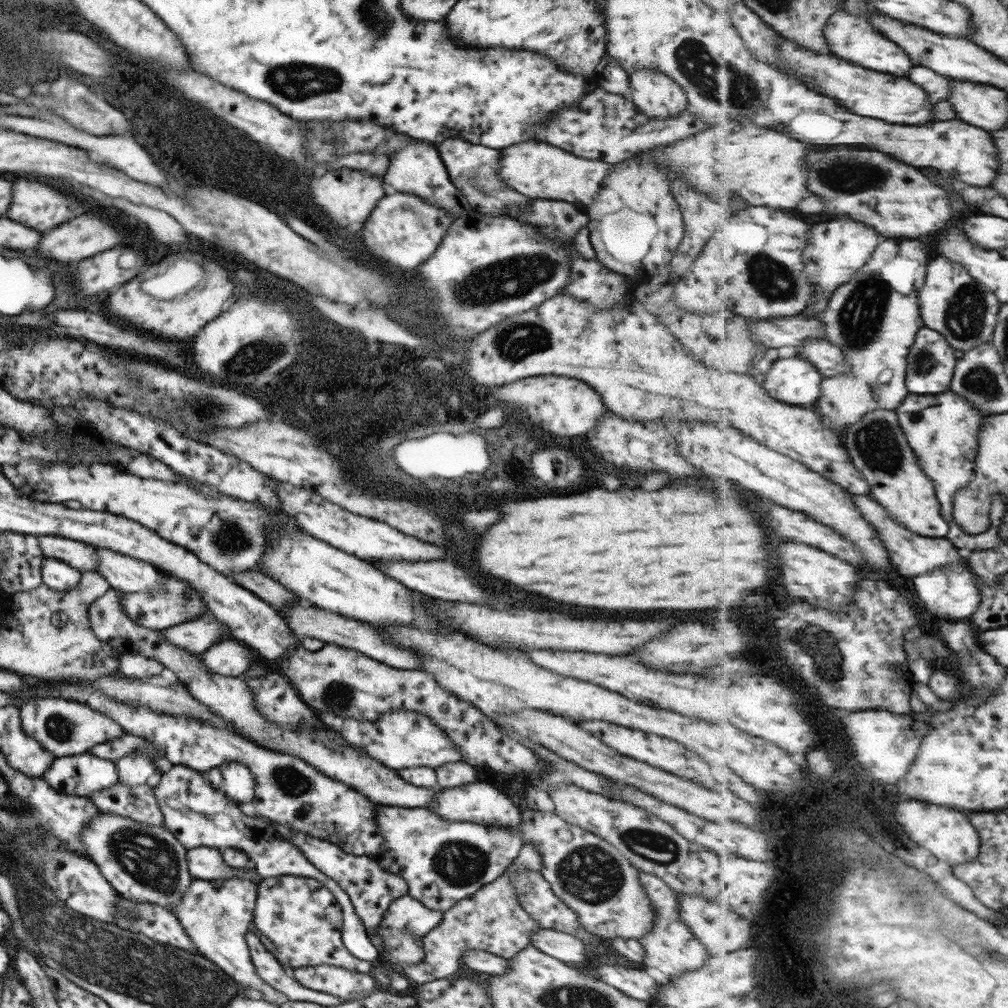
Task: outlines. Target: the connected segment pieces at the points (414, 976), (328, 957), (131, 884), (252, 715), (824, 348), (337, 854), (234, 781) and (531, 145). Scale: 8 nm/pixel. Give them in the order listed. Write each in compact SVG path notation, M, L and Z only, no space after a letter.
M523 845L517 857L507 866L507 871L494 881L478 888L471 896L457 901L446 910L439 924L422 936L423 958L416 963L407 963L399 970L412 985L445 979L453 975L461 964L466 950L484 950L501 958L510 959L529 944L533 931L540 928L520 906L508 874L521 869L540 872L541 857L531 845Z
M267 878L256 888L256 899L251 916L257 934L266 936L275 949L271 953L287 970L302 966L328 964L339 968L368 973L374 962L351 956L340 939L342 912L330 890L311 878Z
M98 813L82 828L79 839L101 876L115 892L131 902L150 902L173 912L190 885L186 850L163 825L149 826L116 814Z
M109 587L109 590L103 596L96 598L87 609L87 616L89 626L95 633L95 636L101 641L106 642L109 646L116 648L121 655L124 653L140 654L145 658L154 658L159 664L162 664L166 673L178 679L189 691L190 695L203 706L206 706L213 715L219 716L219 719L227 725L231 725L237 733L243 734L243 737L249 737L249 739L255 739L263 749L273 749L275 753L290 755L312 766L315 770L319 770L319 773L335 779L347 787L351 786L351 789L357 791L357 793L366 796L371 802L376 804L383 804L385 806L403 806L403 808L419 808L419 806L427 806L427 802L431 802L434 797L433 794L437 794L437 786L433 788L415 787L411 784L401 780L397 771L386 766L381 766L380 762L375 762L373 758L363 754L357 754L355 750L349 748L349 746L339 746L335 742L331 742L327 736L325 736L325 730L317 726L315 732L309 732L309 730L291 730L291 728L281 728L281 726L275 726L271 722L267 722L263 715L257 714L255 710L255 699L251 689L247 686L247 683L242 680L241 677L231 676L219 676L214 672L210 672L202 662L198 659L198 654L192 652L185 652L176 646L173 646L170 642L167 642L160 634L158 630L151 628L143 628L138 624L135 624L124 612L120 605L120 596L124 595L125 591L115 590Z
M827 338L806 340L801 346L795 347L796 355L806 358L819 368L823 377L833 377L837 373L845 374L851 370L843 351Z
M289 830L289 840L293 846L297 846L301 850L301 854L313 864L319 872L326 874L331 880L334 880L347 893L350 903L354 908L355 914L361 919L363 926L370 932L374 931L378 926L381 917L387 907L396 898L408 894L407 883L396 874L383 870L373 858L367 856L359 856L346 854L336 845L321 840L320 838L311 838L311 836L303 836L295 830Z
M225 761L217 766L223 781L223 793L233 801L253 801L255 782L249 769L239 762Z
M537 142L513 143L509 148L499 150L498 177L511 190L527 196L527 198L545 198L545 200L563 200L563 202L579 202L589 204L591 198L601 188L603 178L613 170L613 166L599 160L573 158L555 146L537 144Z

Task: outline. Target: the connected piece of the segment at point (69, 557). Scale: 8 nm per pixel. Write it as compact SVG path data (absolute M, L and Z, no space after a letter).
M40 534L36 539L46 558L60 560L80 573L96 572L99 559L91 545L49 534Z

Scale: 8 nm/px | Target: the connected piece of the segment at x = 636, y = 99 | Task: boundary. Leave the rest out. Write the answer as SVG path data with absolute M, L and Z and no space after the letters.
M642 68L628 75L629 99L645 116L665 120L687 109L683 89L658 70Z

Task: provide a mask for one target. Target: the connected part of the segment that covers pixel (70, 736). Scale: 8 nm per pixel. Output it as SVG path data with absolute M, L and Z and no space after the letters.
M34 698L19 707L21 731L37 742L49 755L71 757L87 753L93 746L123 736L119 724L111 721L109 716L101 715L89 709L86 704L63 700L62 698Z

